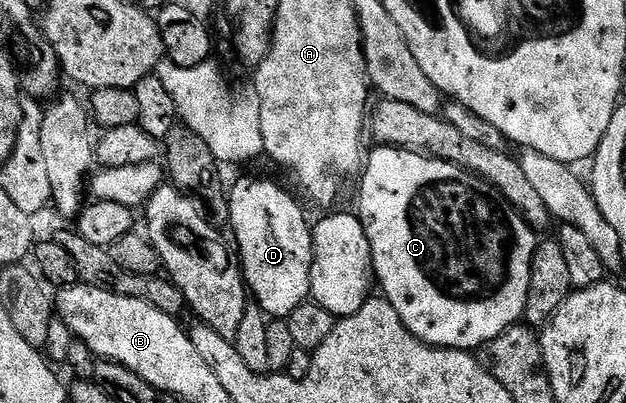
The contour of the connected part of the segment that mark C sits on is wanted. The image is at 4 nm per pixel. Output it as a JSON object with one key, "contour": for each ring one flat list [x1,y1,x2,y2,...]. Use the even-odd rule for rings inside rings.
{"contour":[[392,145,375,148,375,153,365,158,364,168,361,170,362,186,358,189,358,209,356,216,362,220,364,231,368,235,368,243,372,247,374,260,374,275,377,284,382,284,381,296,385,297,392,307,396,307,396,315,425,345,434,345,438,349,465,349,467,351,481,350,492,339,500,336,504,330,517,325,526,316,528,303,528,287,532,279,532,259,538,249,539,234,515,209,504,204,498,192,480,177,469,173,447,161,435,157,426,157,422,153,412,153,408,149,396,149]]}

